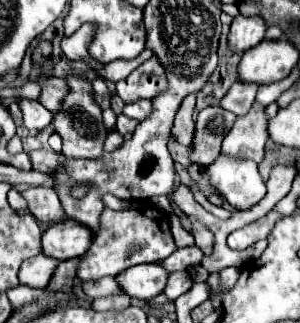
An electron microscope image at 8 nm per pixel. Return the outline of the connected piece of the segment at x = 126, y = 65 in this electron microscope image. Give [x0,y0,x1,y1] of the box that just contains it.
[103,50,153,82]

